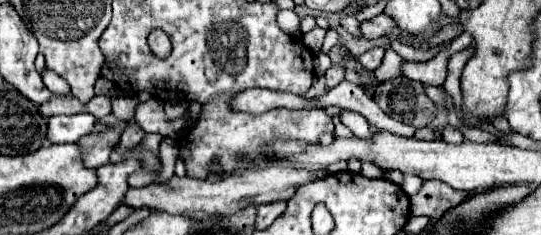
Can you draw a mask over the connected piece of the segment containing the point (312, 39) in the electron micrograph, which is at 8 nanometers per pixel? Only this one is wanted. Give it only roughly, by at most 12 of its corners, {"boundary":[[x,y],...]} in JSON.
{"boundary":[[315,27],[303,35],[303,43],[315,53],[321,51],[325,31]]}

